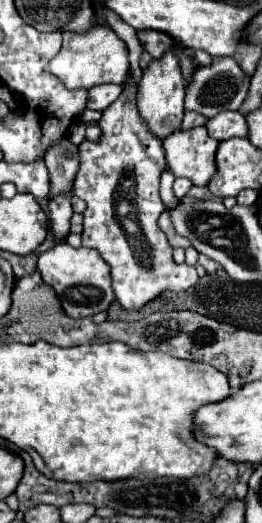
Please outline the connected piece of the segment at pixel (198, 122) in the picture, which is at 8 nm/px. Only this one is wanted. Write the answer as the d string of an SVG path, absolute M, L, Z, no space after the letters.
M185 112L185 118L183 118L183 124L181 128L195 128L195 126L205 126L207 124L207 118L203 118L201 114L195 114L195 112Z

